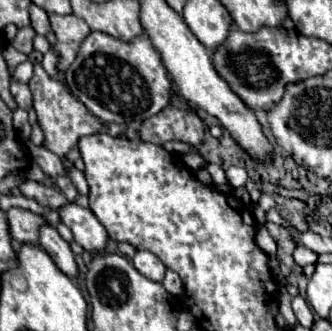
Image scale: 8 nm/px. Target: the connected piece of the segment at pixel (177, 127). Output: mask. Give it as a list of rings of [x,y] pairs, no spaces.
[[[172,89],[170,105],[160,115],[148,117],[138,135],[142,141],[164,145],[168,141],[182,141],[188,145],[202,145],[206,135],[206,123],[196,115],[184,97]]]

